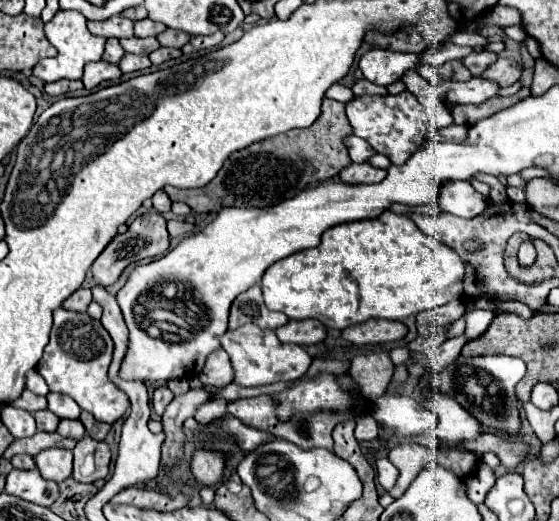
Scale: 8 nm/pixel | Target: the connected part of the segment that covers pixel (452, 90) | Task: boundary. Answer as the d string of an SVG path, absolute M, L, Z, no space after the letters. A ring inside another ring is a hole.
M421 63L421 67L417 67L417 73L421 77L425 77L429 83L433 83L437 87L437 91L441 93L441 97L451 101L451 103L475 103L475 105L479 105L479 103L495 97L501 89L491 79L483 79L483 77L471 77L465 83L443 81L439 77L437 69L427 65L427 63Z

